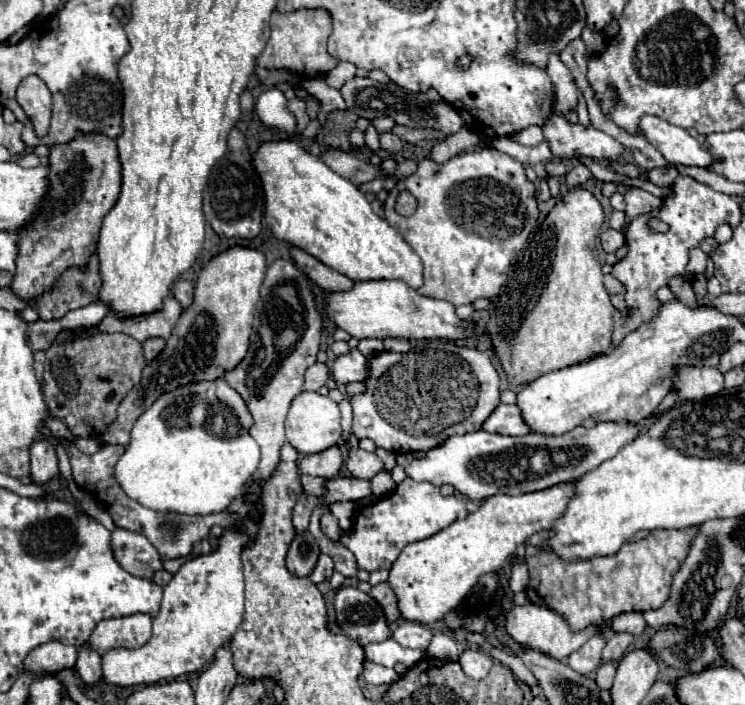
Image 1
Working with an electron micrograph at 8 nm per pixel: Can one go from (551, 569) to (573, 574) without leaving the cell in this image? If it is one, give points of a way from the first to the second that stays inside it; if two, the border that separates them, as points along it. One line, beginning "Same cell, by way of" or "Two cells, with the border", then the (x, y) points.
Same cell, by way of (557, 572)

